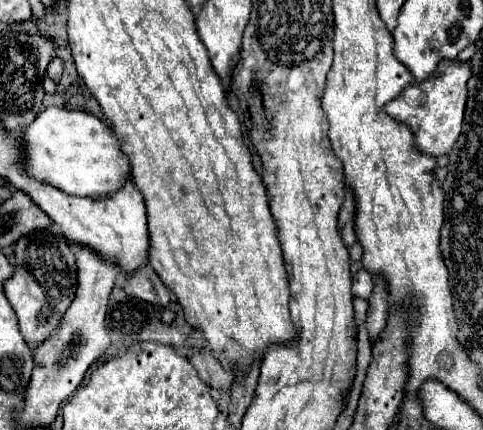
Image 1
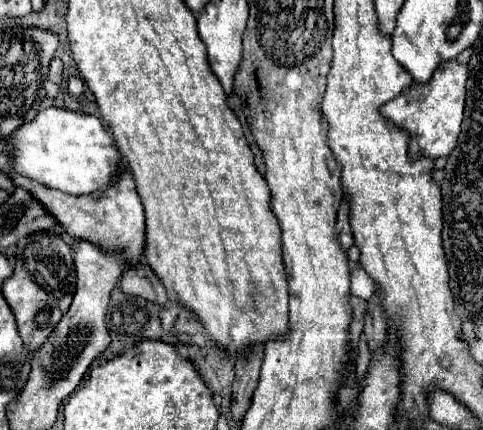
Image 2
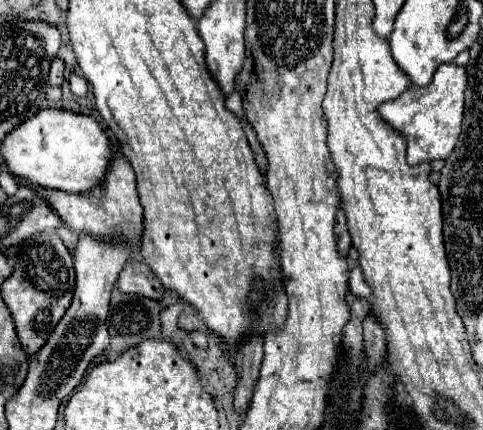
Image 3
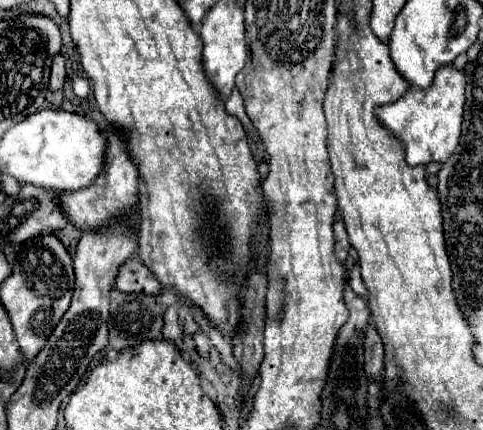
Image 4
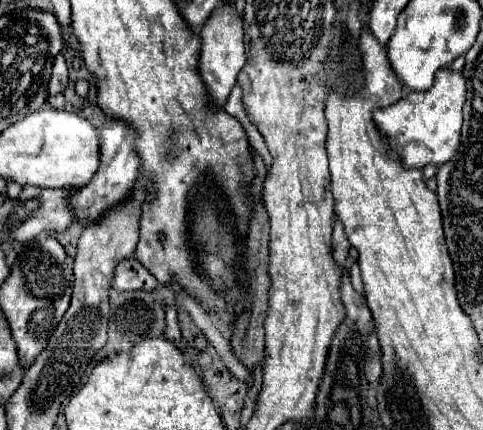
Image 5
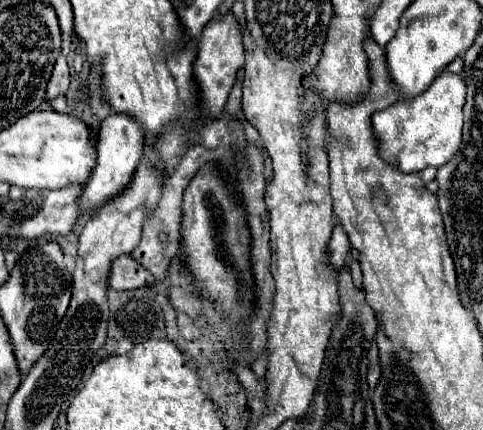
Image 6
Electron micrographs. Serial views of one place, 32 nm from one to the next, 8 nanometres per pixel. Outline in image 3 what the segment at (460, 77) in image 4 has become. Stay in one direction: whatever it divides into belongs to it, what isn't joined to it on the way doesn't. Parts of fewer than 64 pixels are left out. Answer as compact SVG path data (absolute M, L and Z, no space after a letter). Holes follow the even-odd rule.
M454 62L440 64L434 72L434 78L428 86L410 86L396 100L386 102L378 108L380 116L400 134L406 136L408 142L408 162L430 162L430 160L446 160L456 146L460 136L462 112L464 112L464 90L466 90L466 68L456 66Z

